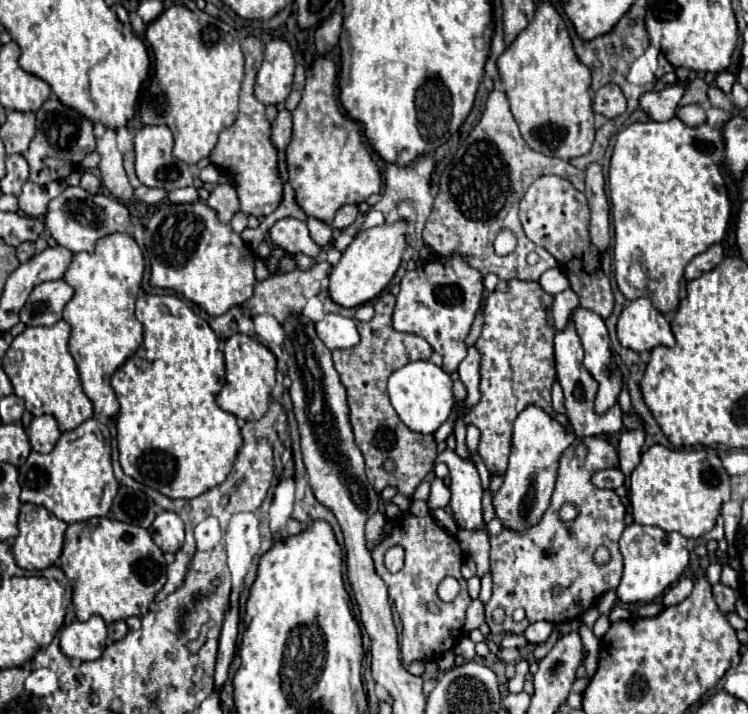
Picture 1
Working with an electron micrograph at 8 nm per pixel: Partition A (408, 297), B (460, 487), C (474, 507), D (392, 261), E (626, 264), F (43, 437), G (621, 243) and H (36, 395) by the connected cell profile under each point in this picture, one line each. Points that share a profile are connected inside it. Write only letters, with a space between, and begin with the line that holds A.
A
B C
D
E G
F
H

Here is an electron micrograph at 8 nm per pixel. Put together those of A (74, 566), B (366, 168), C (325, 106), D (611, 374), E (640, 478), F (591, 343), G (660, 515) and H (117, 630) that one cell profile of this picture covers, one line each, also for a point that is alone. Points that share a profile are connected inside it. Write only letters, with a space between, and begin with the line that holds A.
A
B C
D F
E G
H

